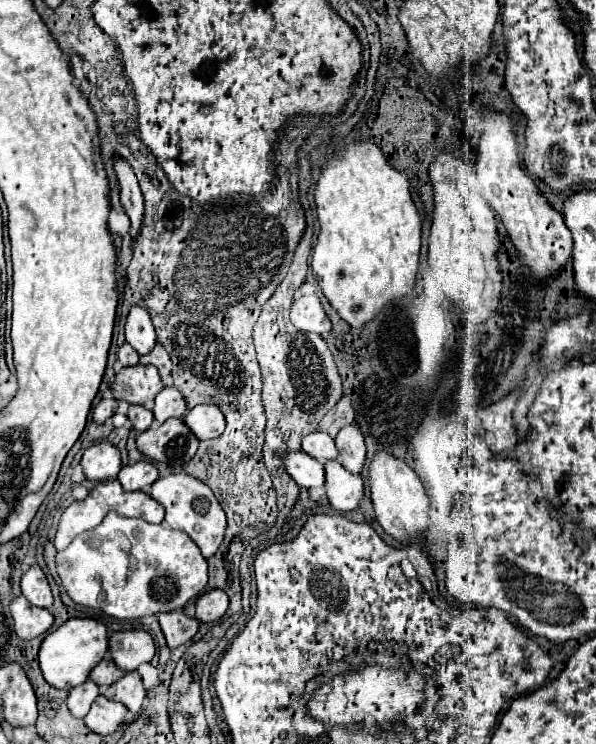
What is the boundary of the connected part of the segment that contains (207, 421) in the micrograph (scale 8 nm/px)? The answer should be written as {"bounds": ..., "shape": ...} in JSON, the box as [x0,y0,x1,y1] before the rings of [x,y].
{"bounds":[184,405,224,441],"shape":[[[196,405],[194,409],[188,411],[188,415],[184,417],[184,423],[188,425],[188,429],[192,429],[192,433],[200,441],[214,439],[224,429],[224,415],[214,405]]]}

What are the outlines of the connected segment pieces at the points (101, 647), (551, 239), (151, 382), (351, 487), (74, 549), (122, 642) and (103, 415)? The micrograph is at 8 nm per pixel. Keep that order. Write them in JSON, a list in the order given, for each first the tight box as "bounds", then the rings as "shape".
[{"bounds":[40,619,108,689],"shape":[[[68,619],[64,625],[60,625],[56,631],[46,635],[42,647],[40,647],[40,669],[44,673],[44,679],[56,687],[56,689],[74,689],[76,685],[82,685],[90,671],[104,659],[108,651],[108,633],[106,627],[94,619]]]},{"bounds":[476,107,572,281],"shape":[[[488,107],[482,117],[482,137],[476,161],[478,181],[482,183],[482,191],[490,201],[490,207],[500,215],[506,233],[518,253],[520,265],[528,267],[536,281],[544,281],[554,277],[554,273],[558,273],[570,259],[572,233],[566,229],[564,217],[548,205],[548,201],[538,193],[538,187],[530,175],[522,171],[516,149],[518,143],[510,117],[504,113],[494,113],[492,107]]]},{"bounds":[110,365,164,405],"shape":[[[136,365],[124,367],[120,373],[116,373],[110,389],[116,401],[144,405],[148,401],[154,401],[154,397],[160,393],[160,389],[164,389],[164,385],[152,365]]]},{"bounds":[326,461,364,513],"shape":[[[328,461],[326,469],[326,497],[330,505],[338,513],[348,513],[360,507],[364,497],[362,477],[354,477],[354,473],[346,473],[338,461]]]},{"bounds":[56,513,208,619],"shape":[[[110,513],[98,527],[80,533],[64,551],[58,551],[56,567],[62,587],[74,603],[100,609],[116,619],[138,619],[180,609],[198,597],[208,583],[208,563],[186,533],[166,525],[152,525],[144,519],[118,517],[116,513]]]},{"bounds":[110,631,156,671],"shape":[[[118,631],[110,637],[110,657],[122,671],[134,671],[142,663],[150,663],[156,653],[152,637],[142,631]]]},{"bounds":[92,397,118,425],"shape":[[[110,397],[110,399],[102,399],[102,401],[94,407],[94,413],[92,413],[94,423],[102,425],[106,419],[110,419],[110,417],[116,413],[116,407],[118,407],[118,403],[116,403],[112,397]]]}]

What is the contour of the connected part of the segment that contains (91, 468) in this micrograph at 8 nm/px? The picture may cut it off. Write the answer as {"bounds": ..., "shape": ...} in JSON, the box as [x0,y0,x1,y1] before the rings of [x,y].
{"bounds":[82,441,122,481],"shape":[[[100,441],[90,445],[82,455],[82,467],[88,481],[108,481],[116,479],[122,469],[120,451],[116,445],[108,441]]]}

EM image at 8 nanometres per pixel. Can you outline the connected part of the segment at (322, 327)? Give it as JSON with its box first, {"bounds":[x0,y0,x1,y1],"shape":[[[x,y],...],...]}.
{"bounds":[290,295,332,337],"shape":[[[316,295],[300,297],[290,309],[290,319],[300,331],[310,331],[322,337],[328,337],[332,325],[324,313],[324,307]]]}

